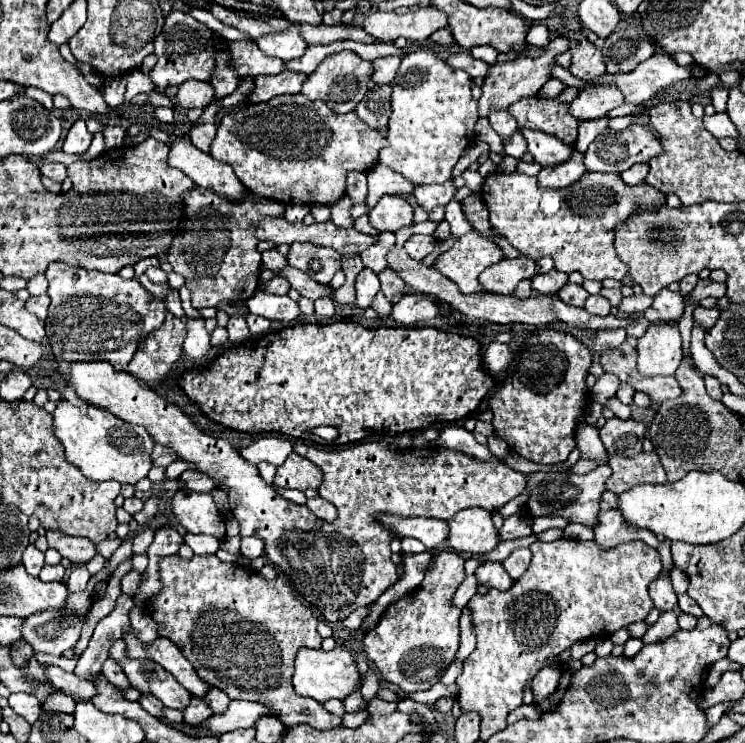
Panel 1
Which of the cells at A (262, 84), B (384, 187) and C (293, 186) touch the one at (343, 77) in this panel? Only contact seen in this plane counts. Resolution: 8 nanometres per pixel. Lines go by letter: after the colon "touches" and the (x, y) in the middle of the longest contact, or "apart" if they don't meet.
A: touches (303, 83)
B: apart
C: touches (326, 104)

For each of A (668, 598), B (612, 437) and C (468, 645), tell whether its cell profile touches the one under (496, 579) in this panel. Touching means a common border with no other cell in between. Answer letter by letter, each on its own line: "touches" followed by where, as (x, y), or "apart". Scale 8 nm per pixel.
A: apart
B: apart
C: apart

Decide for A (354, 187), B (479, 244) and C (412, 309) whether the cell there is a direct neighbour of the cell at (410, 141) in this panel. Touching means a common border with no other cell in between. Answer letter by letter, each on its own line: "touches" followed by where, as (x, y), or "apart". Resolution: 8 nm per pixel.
A: apart
B: apart
C: apart

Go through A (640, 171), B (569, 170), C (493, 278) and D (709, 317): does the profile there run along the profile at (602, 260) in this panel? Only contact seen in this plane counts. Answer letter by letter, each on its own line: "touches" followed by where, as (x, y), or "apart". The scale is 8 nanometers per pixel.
A: touches (628, 184)
B: touches (558, 188)
C: touches (528, 257)
D: apart

